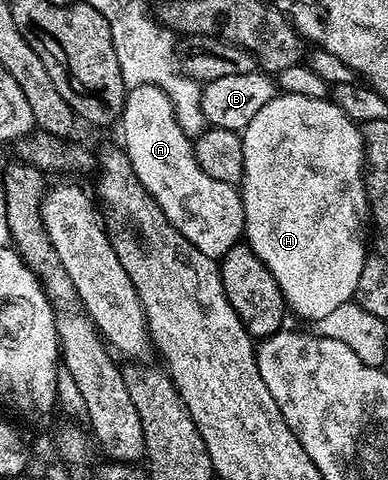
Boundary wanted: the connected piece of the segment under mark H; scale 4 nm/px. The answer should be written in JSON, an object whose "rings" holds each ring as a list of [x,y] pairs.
{"rings":[[[278,92],[251,118],[251,123],[240,130],[243,143],[243,179],[239,186],[243,211],[245,212],[244,240],[259,255],[259,259],[275,275],[275,279],[281,288],[281,294],[285,297],[286,306],[293,309],[309,323],[315,323],[335,311],[335,307],[343,307],[343,303],[354,300],[359,279],[365,270],[365,258],[367,256],[367,233],[371,225],[371,202],[369,200],[369,188],[365,185],[367,162],[365,159],[365,135],[359,128],[358,122],[351,120],[344,111],[331,99],[324,97],[312,97],[311,95],[295,95],[294,93]]]}

